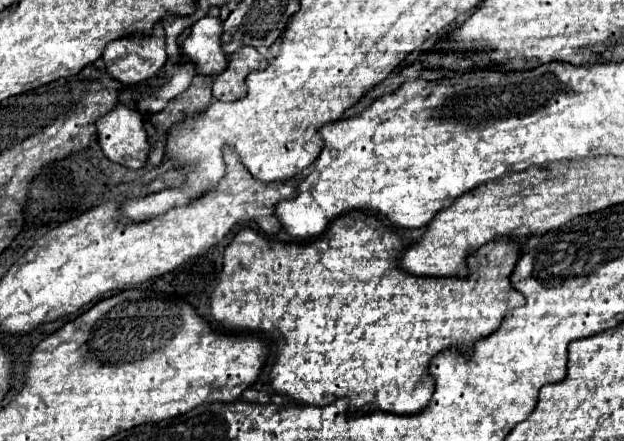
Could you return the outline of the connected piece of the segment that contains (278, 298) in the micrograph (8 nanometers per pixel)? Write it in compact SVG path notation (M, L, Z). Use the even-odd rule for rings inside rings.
M350 211L348 215L342 215L340 219L336 219L336 223L332 223L328 227L328 231L324 231L324 235L320 239L312 239L312 243L266 241L254 229L244 227L244 229L238 231L238 235L232 239L232 243L224 251L224 269L222 269L220 281L218 281L218 285L216 285L216 289L210 297L212 319L222 329L232 331L232 333L250 331L250 333L264 333L266 337L270 337L276 343L276 361L274 361L272 371L270 371L272 389L282 397L284 395L290 397L298 405L330 405L340 397L348 397L352 409L362 409L370 403L370 407L374 411L384 411L384 413L394 413L394 415L418 415L428 407L432 391L434 391L434 379L428 373L432 357L436 357L438 353L442 353L446 349L456 349L464 355L470 355L476 341L480 341L480 339L484 339L484 337L488 337L488 335L492 335L500 329L506 313L524 305L524 297L510 285L510 273L512 273L512 269L518 261L518 247L516 247L514 241L508 241L508 239L490 241L480 251L476 251L472 257L468 257L470 277L466 277L466 279L458 279L458 277L440 277L440 279L436 279L436 277L414 277L414 275L408 275L404 271L398 271L396 261L398 261L398 255L402 253L404 247L406 247L406 243L396 233L392 233L378 217L366 215L362 211Z

